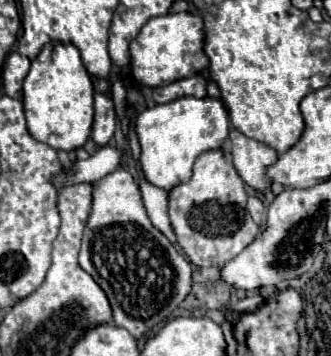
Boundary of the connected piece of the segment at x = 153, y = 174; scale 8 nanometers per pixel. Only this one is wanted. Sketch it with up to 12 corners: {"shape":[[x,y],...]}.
{"shape":[[180,97],[138,113],[140,167],[170,191],[222,147],[220,99]]}

